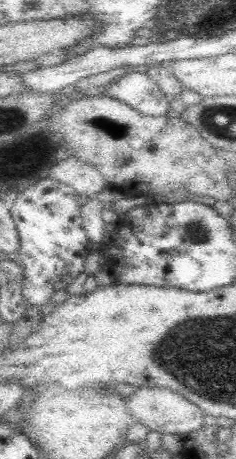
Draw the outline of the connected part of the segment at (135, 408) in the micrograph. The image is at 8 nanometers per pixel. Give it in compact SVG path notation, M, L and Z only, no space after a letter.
M140 388L128 398L128 410L134 420L148 426L149 432L177 434L181 438L202 428L202 411L198 405L186 400L180 393L164 388Z

